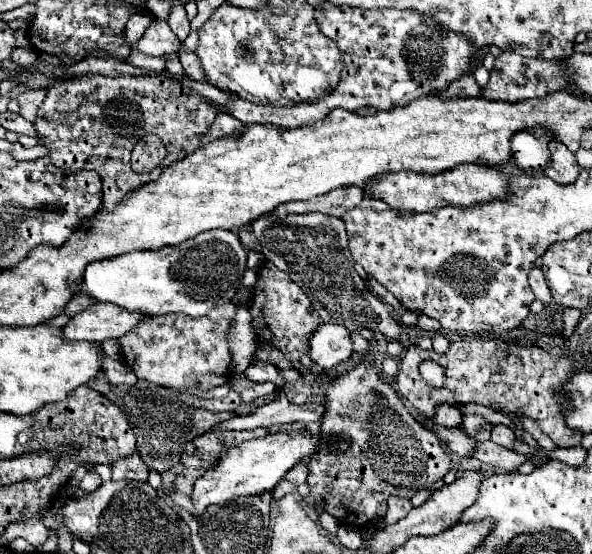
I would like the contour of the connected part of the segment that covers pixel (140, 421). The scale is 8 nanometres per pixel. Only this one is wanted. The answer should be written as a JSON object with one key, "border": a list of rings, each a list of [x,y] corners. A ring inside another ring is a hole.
{"border":[[[139,380],[135,386],[125,384],[113,388],[113,402],[127,414],[129,424],[133,426],[141,460],[147,464],[147,468],[153,468],[157,472],[165,472],[175,464],[179,464],[181,450],[185,450],[187,442],[235,416],[235,412],[215,414],[205,408],[187,406],[185,402],[171,398],[171,390],[145,380]]]}

